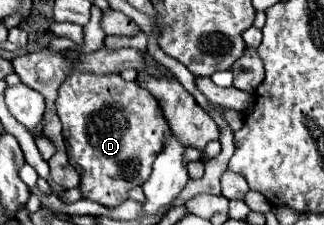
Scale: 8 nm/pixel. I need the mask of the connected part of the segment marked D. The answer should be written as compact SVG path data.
M74 72L58 90L56 98L58 118L62 122L62 136L70 164L80 174L82 198L98 202L106 208L114 208L128 200L128 192L142 186L152 172L152 165L162 151L166 122L158 112L154 96L140 88L136 82L126 82L118 74L82 74Z

